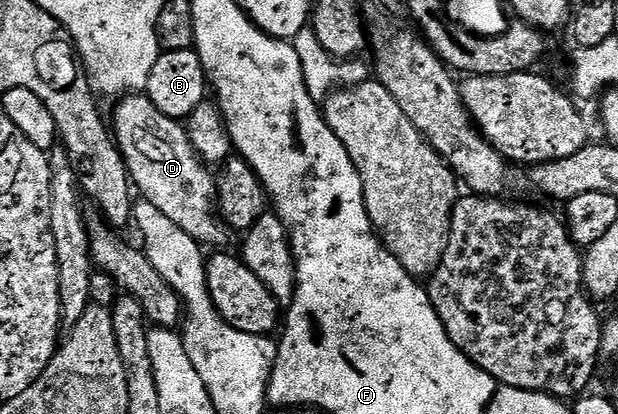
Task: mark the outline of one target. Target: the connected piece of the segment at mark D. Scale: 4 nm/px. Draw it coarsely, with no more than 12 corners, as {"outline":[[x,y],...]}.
{"outline":[[146,95],[110,117],[143,200],[224,247],[218,181]]}

